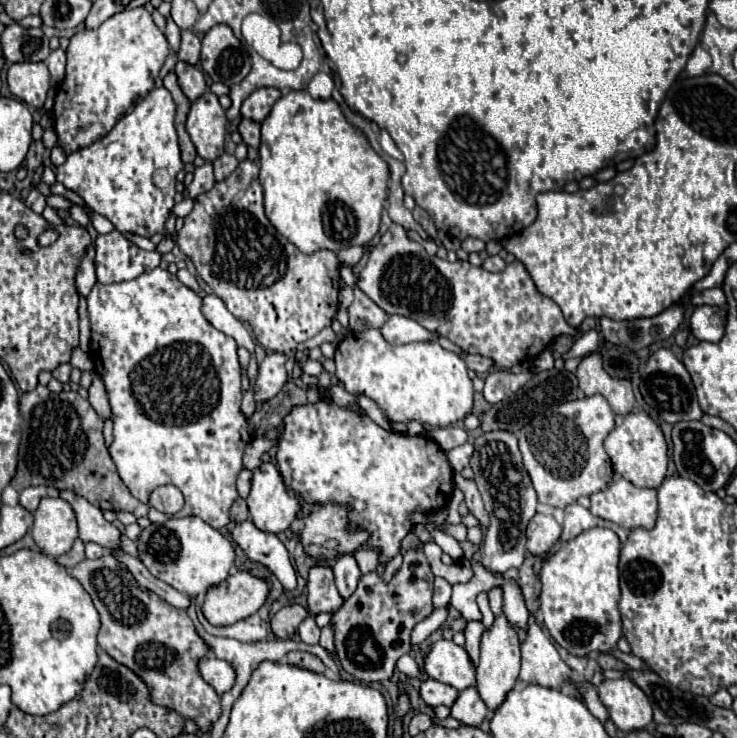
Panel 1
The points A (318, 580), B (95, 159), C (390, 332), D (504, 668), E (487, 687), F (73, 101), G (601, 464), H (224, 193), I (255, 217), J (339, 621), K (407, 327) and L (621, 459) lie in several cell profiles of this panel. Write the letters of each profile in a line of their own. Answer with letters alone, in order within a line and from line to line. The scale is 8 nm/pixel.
A
B
C K
D E
F
G
H I
J
L

